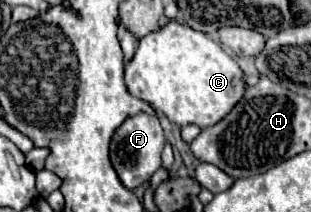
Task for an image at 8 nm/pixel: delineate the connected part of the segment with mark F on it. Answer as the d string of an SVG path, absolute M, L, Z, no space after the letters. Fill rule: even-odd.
M134 115L130 119L126 119L118 131L112 137L110 143L110 159L112 159L112 167L116 169L120 181L124 183L126 189L136 189L144 183L150 181L150 177L154 175L154 171L162 165L162 147L164 147L166 139L160 127L158 117L154 115Z

